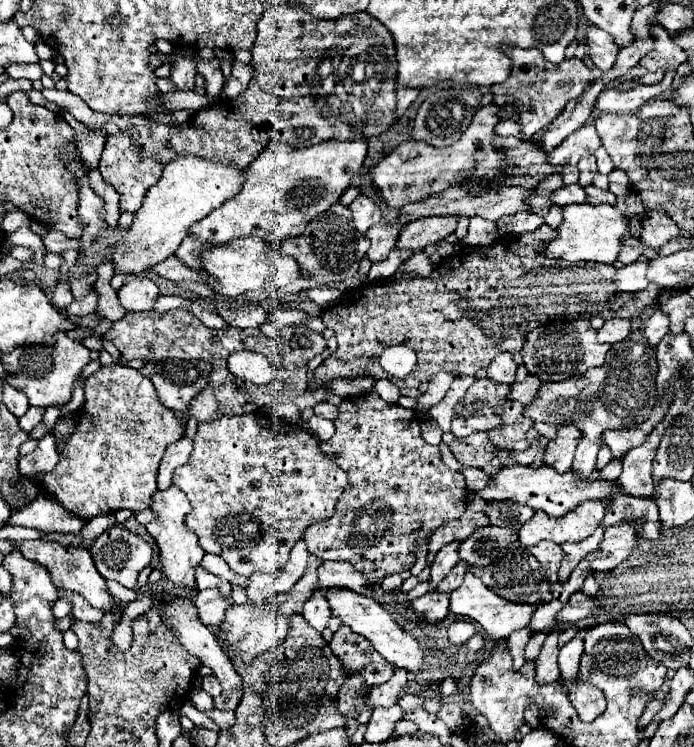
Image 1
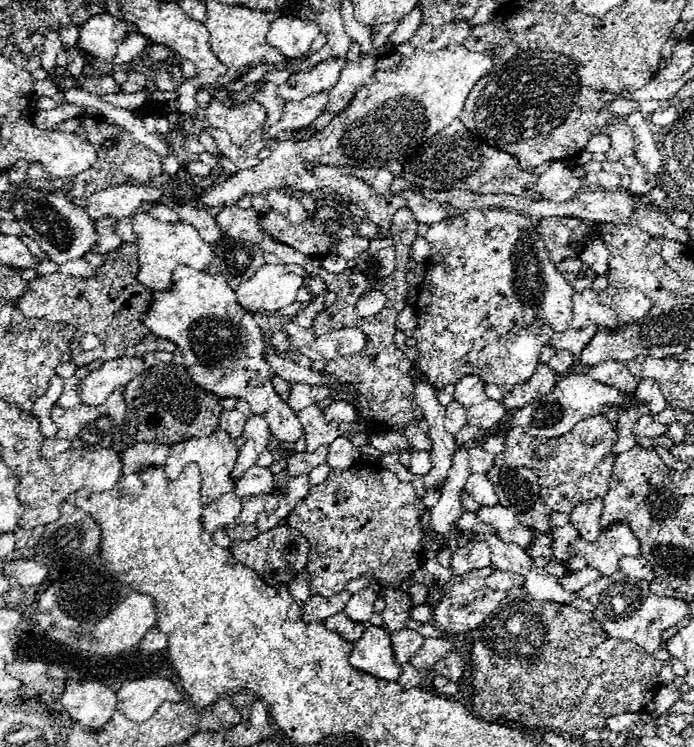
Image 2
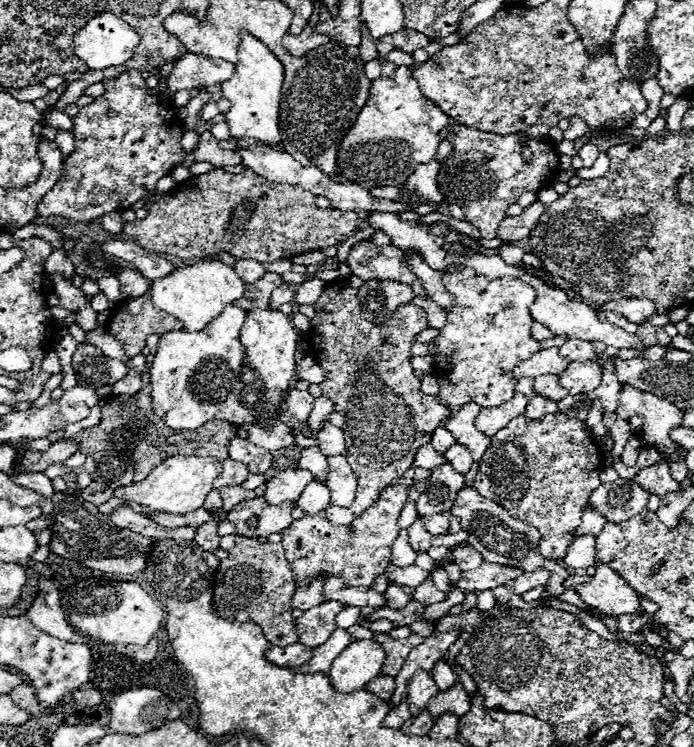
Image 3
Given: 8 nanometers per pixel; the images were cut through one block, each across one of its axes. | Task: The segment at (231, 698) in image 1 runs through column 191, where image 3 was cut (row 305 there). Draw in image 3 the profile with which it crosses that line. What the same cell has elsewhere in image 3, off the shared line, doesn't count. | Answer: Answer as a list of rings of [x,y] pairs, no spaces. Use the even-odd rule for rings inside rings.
[[[648,298],[612,300],[612,302],[602,304],[598,310],[616,310],[618,314],[624,314],[624,318],[628,318],[628,322],[634,322],[634,324],[642,324],[644,318],[656,314],[656,308]]]

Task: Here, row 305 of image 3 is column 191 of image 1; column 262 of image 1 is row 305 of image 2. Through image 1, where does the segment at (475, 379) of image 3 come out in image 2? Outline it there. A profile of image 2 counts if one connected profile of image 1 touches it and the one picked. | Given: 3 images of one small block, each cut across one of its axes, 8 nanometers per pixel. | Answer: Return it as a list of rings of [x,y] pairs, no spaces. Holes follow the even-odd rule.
[[[466,210],[458,216],[450,216],[444,222],[434,222],[426,232],[424,232],[426,242],[430,244],[430,256],[426,258],[426,274],[422,284],[418,286],[418,294],[416,294],[416,304],[414,304],[414,314],[418,318],[414,330],[412,330],[412,338],[416,340],[416,348],[418,348],[418,372],[432,382],[432,386],[436,386],[440,390],[440,386],[446,386],[448,382],[458,382],[464,374],[476,374],[480,378],[484,378],[484,382],[492,382],[492,384],[524,384],[534,370],[538,368],[538,358],[542,352],[542,346],[552,338],[552,334],[560,332],[560,330],[568,330],[570,320],[572,320],[572,286],[568,284],[568,280],[556,270],[556,264],[550,262],[548,258],[548,250],[544,248],[544,242],[540,240],[534,224],[514,212],[508,210]]]

